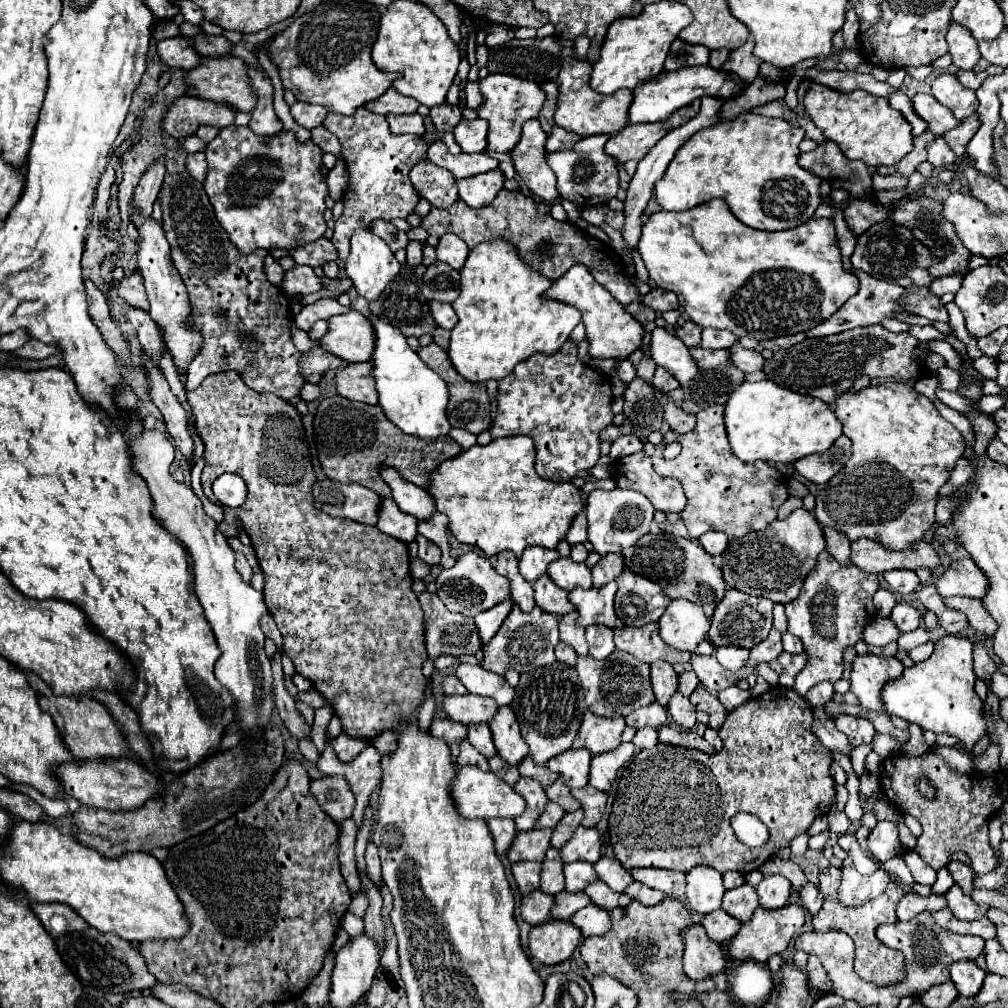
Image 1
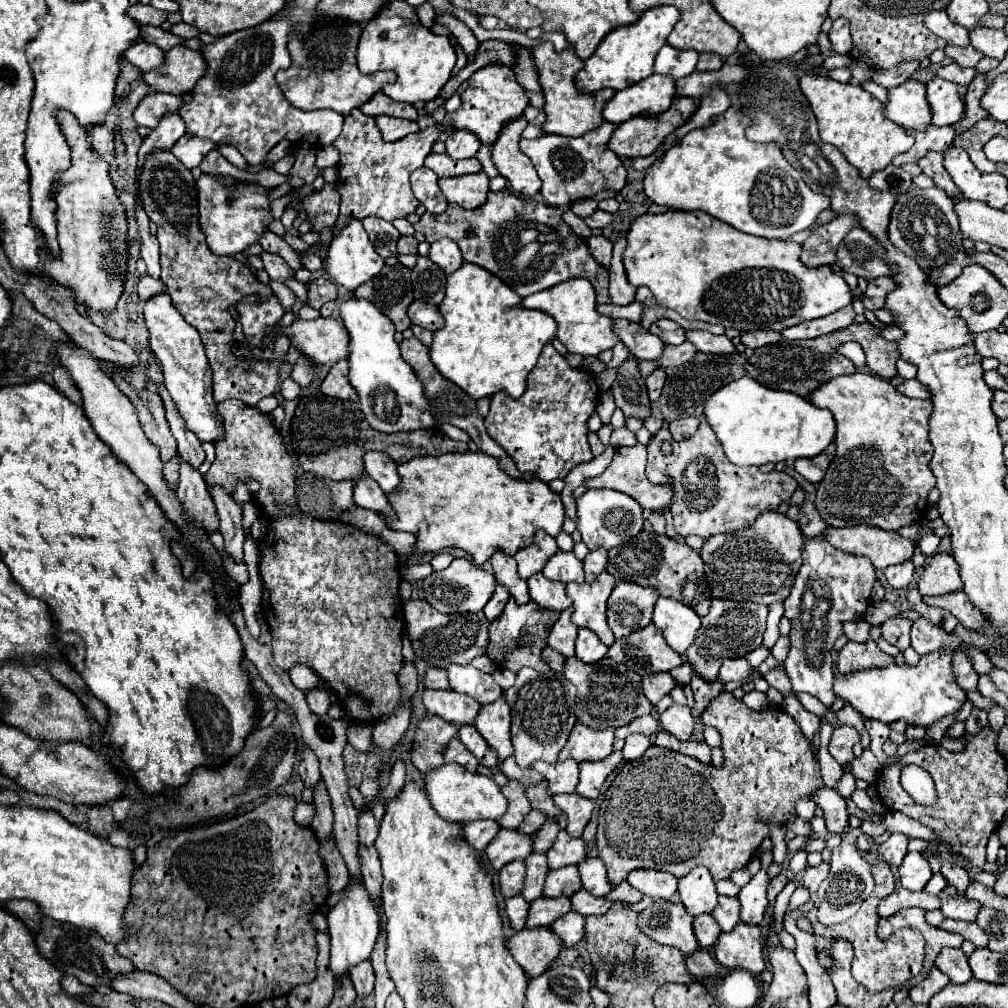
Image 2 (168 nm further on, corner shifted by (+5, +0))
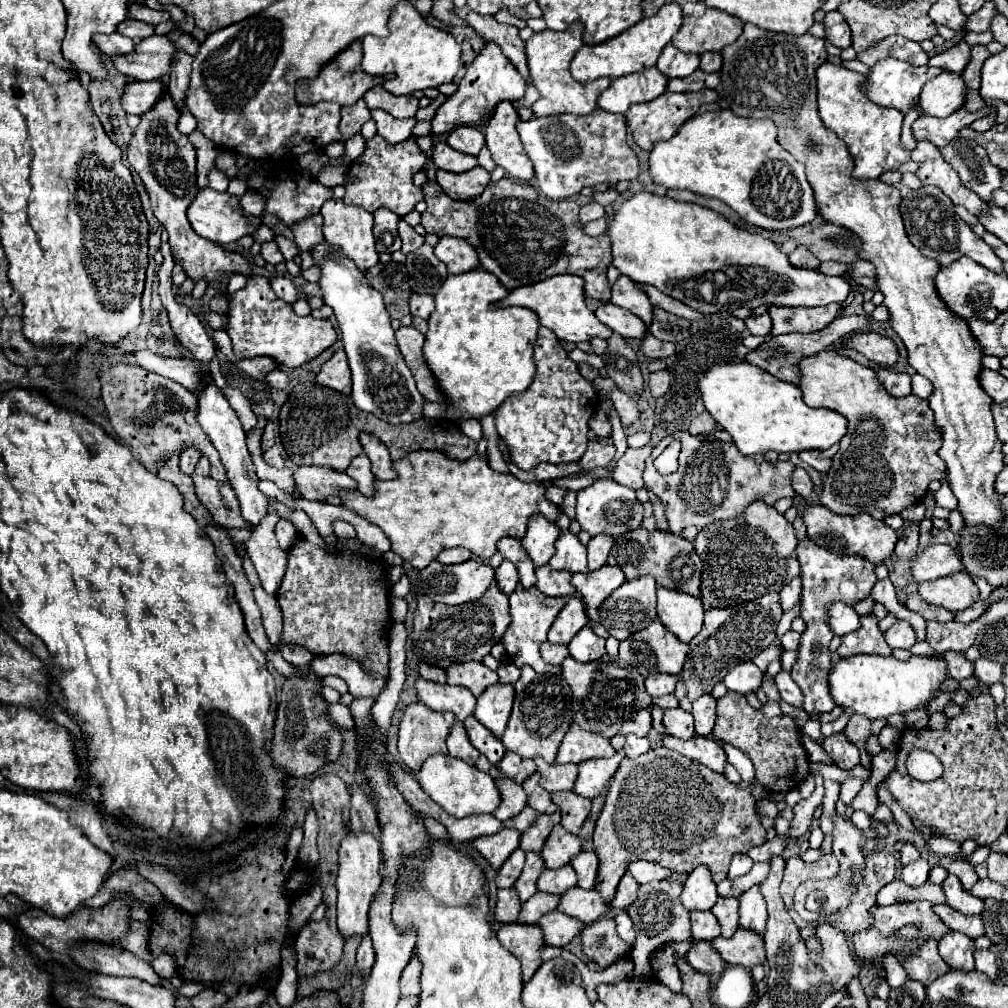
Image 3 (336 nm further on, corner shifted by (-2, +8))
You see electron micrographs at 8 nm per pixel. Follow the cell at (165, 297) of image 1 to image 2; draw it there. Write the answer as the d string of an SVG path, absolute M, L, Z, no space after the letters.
M169 294L153 296L145 304L145 322L149 328L149 340L151 350L155 358L159 360L165 376L165 386L185 420L185 426L201 440L201 442L217 442L221 436L225 436L223 418L217 412L217 404L211 394L211 370L207 364L205 348L199 338L199 332L187 324L177 308L173 306Z

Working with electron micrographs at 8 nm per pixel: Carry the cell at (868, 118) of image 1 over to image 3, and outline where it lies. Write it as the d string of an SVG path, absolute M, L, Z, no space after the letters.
M824 62L816 70L818 80L818 112L826 128L834 130L840 140L846 142L850 154L854 156L854 178L868 180L878 178L880 174L888 170L898 170L908 158L910 150L906 150L900 142L902 134L902 122L904 114L890 108L880 108L874 104L862 84L866 82L866 76L860 76L844 66L834 66L830 62Z

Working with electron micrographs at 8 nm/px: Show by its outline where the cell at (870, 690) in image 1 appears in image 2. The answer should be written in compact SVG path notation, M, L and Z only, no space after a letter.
M873 640L867 642L847 642L837 656L837 670L841 674L865 670L865 668L883 668L893 664L893 656L881 652Z

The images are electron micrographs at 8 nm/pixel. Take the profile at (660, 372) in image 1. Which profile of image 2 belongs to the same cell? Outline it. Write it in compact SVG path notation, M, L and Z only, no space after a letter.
M657 368L651 376L647 376L645 384L647 384L647 394L649 394L649 400L651 402L655 402L661 396L661 388L665 384L665 378L667 376L665 376L665 372L661 368Z

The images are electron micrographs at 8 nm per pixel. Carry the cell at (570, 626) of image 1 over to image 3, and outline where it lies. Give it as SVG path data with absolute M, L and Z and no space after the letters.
M570 598L568 604L562 608L562 612L558 614L558 618L554 620L550 632L548 632L548 640L550 642L558 642L558 644L568 644L580 628L584 628L588 624L588 616L584 612L584 606L578 598Z

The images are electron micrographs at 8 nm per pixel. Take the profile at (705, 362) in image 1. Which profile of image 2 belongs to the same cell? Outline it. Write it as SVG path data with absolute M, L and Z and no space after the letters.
M683 342L679 346L665 346L663 354L657 358L657 366L659 368L673 368L673 366L681 366L689 360L693 360L695 356L695 346L689 342Z

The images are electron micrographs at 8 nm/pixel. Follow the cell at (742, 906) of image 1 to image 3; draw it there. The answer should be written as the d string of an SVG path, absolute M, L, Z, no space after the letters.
M720 896L712 908L712 914L718 918L722 926L722 936L732 936L738 928L738 898Z

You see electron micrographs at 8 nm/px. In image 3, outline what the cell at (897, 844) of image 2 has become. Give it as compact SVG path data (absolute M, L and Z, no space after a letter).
M906 842L906 844L902 846L902 850L900 850L900 862L902 862L902 864L914 862L918 856L920 856L918 848L916 848L914 844L910 844L910 842Z

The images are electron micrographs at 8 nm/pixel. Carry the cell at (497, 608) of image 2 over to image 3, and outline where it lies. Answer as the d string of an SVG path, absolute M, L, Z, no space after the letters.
M502 562L500 568L496 570L496 586L500 588L502 594L510 596L514 592L518 584L518 572L516 572L516 566L512 562Z

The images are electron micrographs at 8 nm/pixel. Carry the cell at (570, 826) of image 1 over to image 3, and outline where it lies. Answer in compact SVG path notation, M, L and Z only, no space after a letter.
M546 814L544 816L538 816L536 822L526 832L522 832L520 848L524 852L530 852L530 850L538 850L540 852L542 846L544 846L544 840L550 836L552 828L554 828L552 816L546 816Z

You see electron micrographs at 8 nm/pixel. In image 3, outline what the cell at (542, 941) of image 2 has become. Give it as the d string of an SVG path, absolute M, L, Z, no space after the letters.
M506 924L498 930L498 940L522 962L522 978L528 982L542 964L542 948L546 946L538 924Z

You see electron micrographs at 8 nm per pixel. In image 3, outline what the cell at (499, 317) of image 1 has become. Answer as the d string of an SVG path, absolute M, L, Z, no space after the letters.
M474 268L462 274L450 274L444 280L444 286L436 294L436 310L428 318L428 332L424 344L424 356L434 372L442 392L448 400L448 418L464 420L464 418L482 418L484 414L494 412L508 396L516 392L524 392L536 374L534 362L534 344L538 338L540 318L536 312L528 308L508 306L496 308L494 302L508 296L508 288L500 284L492 272L484 268Z

